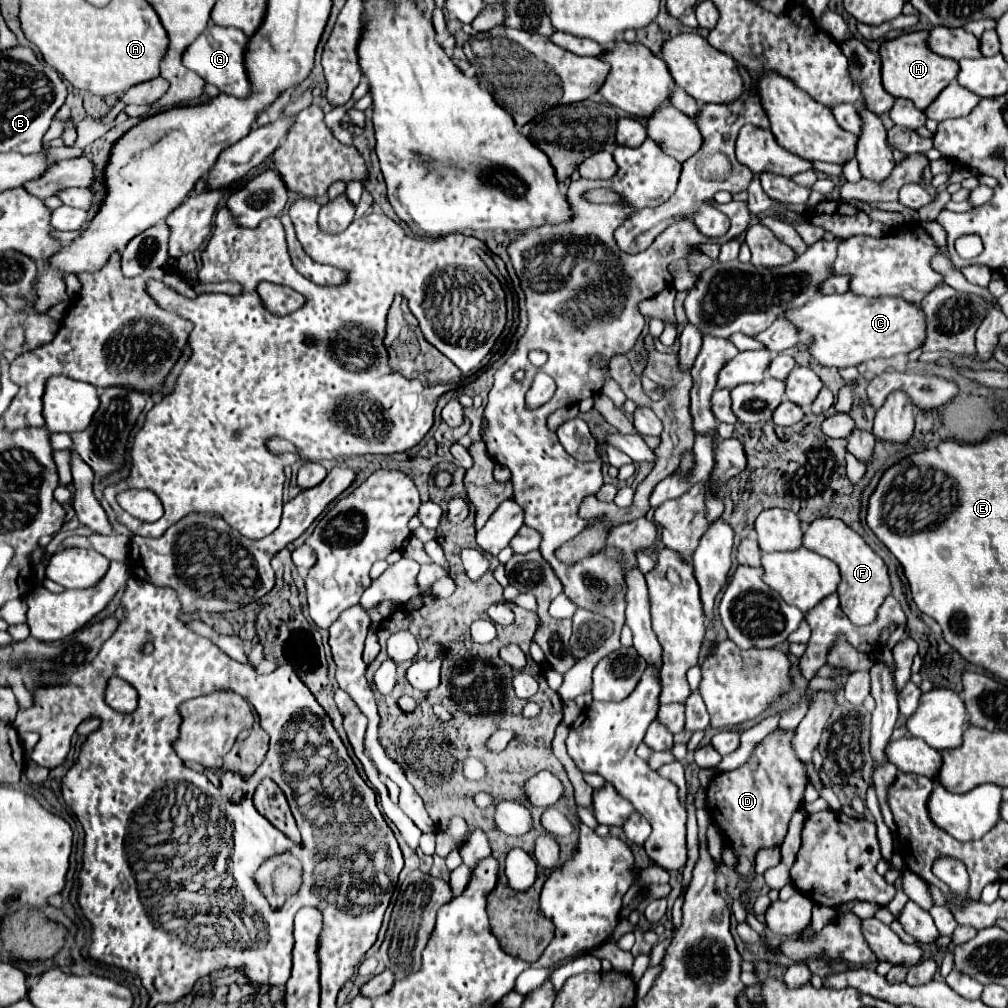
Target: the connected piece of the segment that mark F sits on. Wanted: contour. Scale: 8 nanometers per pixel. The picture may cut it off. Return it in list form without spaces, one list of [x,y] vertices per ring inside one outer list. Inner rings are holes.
[[[824,517],[824,519],[812,521],[812,525],[806,529],[804,547],[808,547],[810,551],[818,555],[828,557],[830,561],[838,565],[840,575],[842,575],[838,597],[840,597],[840,605],[846,617],[854,625],[870,625],[872,621],[876,621],[878,607],[892,593],[892,585],[890,585],[886,563],[866,545],[866,541],[856,531],[852,531],[848,525],[844,525],[840,519]]]

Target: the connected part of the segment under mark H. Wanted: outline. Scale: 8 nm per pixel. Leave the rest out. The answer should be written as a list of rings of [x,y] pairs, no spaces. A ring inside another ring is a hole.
[[[912,31],[912,33],[904,33],[896,39],[884,41],[880,45],[880,55],[882,55],[884,89],[892,97],[910,99],[922,111],[936,99],[936,95],[940,95],[940,91],[944,87],[948,87],[948,83],[952,79],[956,79],[956,75],[960,71],[960,65],[954,59],[946,59],[946,57],[940,57],[934,51],[930,51],[928,31]]]

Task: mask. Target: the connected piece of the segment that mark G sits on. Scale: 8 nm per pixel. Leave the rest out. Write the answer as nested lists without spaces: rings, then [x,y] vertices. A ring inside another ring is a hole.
[[[208,25],[208,29],[184,51],[184,65],[192,71],[196,71],[206,83],[216,85],[222,93],[234,95],[240,99],[246,99],[252,93],[252,85],[246,73],[244,65],[244,53],[248,47],[248,37],[240,29],[232,27],[218,27],[218,25]]]

